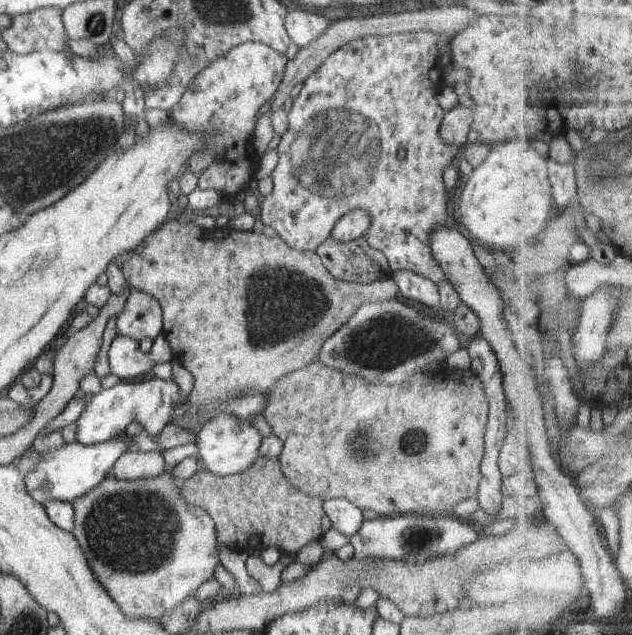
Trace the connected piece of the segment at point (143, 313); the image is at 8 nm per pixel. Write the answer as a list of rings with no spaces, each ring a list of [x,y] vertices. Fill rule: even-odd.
[[[130,287],[124,309],[116,318],[117,335],[141,341],[163,334],[163,311],[160,302],[150,294]]]

